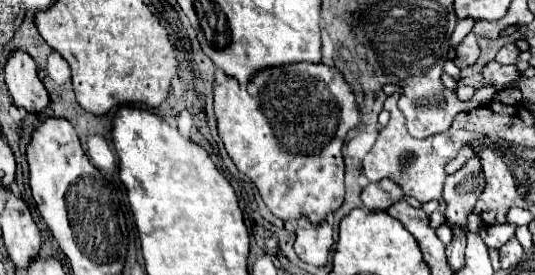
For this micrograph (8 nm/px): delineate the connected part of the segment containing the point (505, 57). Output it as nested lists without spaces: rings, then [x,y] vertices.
[[[509,43],[509,45],[505,45],[505,47],[499,49],[495,61],[497,63],[507,63],[507,65],[509,63],[517,63],[517,55],[519,55],[519,49],[513,43]]]

